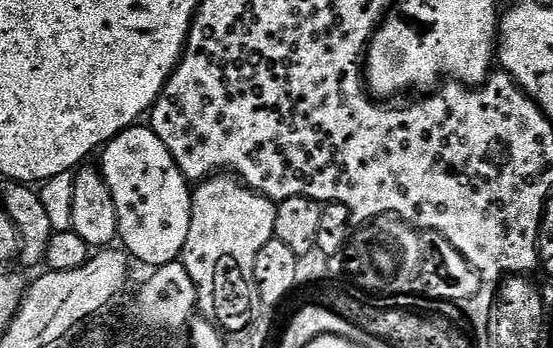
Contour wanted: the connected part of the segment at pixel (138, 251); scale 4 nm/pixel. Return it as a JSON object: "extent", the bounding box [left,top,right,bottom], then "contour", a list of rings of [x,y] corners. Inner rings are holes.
{"extent":[101,123,193,267],"contour":[[[136,123],[125,132],[117,134],[102,150],[101,156],[103,156],[101,162],[103,178],[117,207],[118,240],[122,248],[126,249],[138,264],[140,261],[143,265],[151,265],[150,267],[168,265],[180,260],[183,256],[185,239],[189,239],[193,189],[186,175],[177,167],[173,155],[169,155],[169,147],[165,147],[165,143],[161,143],[159,136],[146,124]]]}

